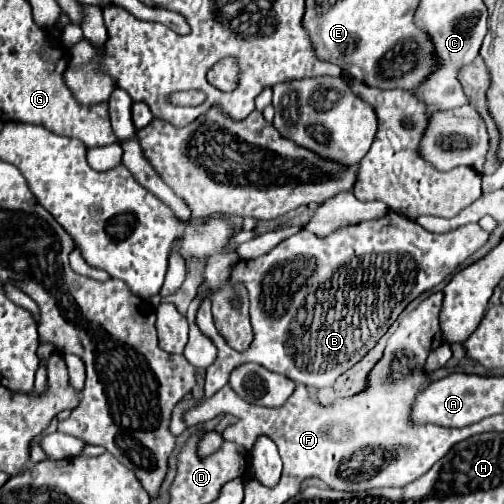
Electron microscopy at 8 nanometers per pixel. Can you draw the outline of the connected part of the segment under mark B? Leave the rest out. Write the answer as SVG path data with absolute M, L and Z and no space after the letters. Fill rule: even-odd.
M390 211L386 217L380 217L380 219L376 219L376 221L362 221L360 225L348 225L348 227L344 227L344 229L336 229L336 233L330 233L328 237L316 237L314 233L308 233L308 231L302 229L302 231L298 231L296 235L284 239L280 245L276 245L270 253L266 253L266 255L262 255L262 257L248 259L248 261L240 259L240 261L234 265L228 283L230 283L230 281L232 281L232 283L242 283L242 285L248 289L248 293L250 293L250 317L252 317L252 321L254 321L254 341L252 341L252 345L250 345L246 351L242 351L242 353L234 351L234 349L226 343L226 339L224 339L224 337L216 331L216 327L214 327L212 311L210 311L210 297L202 301L202 305L200 305L200 309L198 309L198 315L196 315L196 323L198 323L198 327L214 341L214 345L218 345L218 357L216 357L216 361L206 369L206 385L204 385L206 397L212 397L220 387L224 387L224 385L228 383L228 377L230 377L232 369L236 369L238 365L248 363L248 361L258 363L258 365L262 365L262 367L266 367L266 369L270 369L270 371L276 371L276 373L280 373L280 375L286 375L286 377L292 379L294 383L312 385L312 387L328 387L328 385L332 385L332 383L336 381L336 377L340 377L340 373L346 373L352 365L356 365L356 363L378 343L378 339L390 329L390 325L398 319L398 315L404 311L404 307L406 307L412 299L416 299L420 293L424 293L424 291L436 287L438 283L442 283L462 261L466 261L472 253L476 253L486 241L488 241L488 233L486 233L484 229L480 229L478 223L468 223L468 225L462 225L462 227L450 231L450 233L442 233L442 235L440 235L440 233L430 233L430 231L426 231L424 227L420 227L416 221L410 221L410 219L406 219L406 217L396 215L396 213Z

